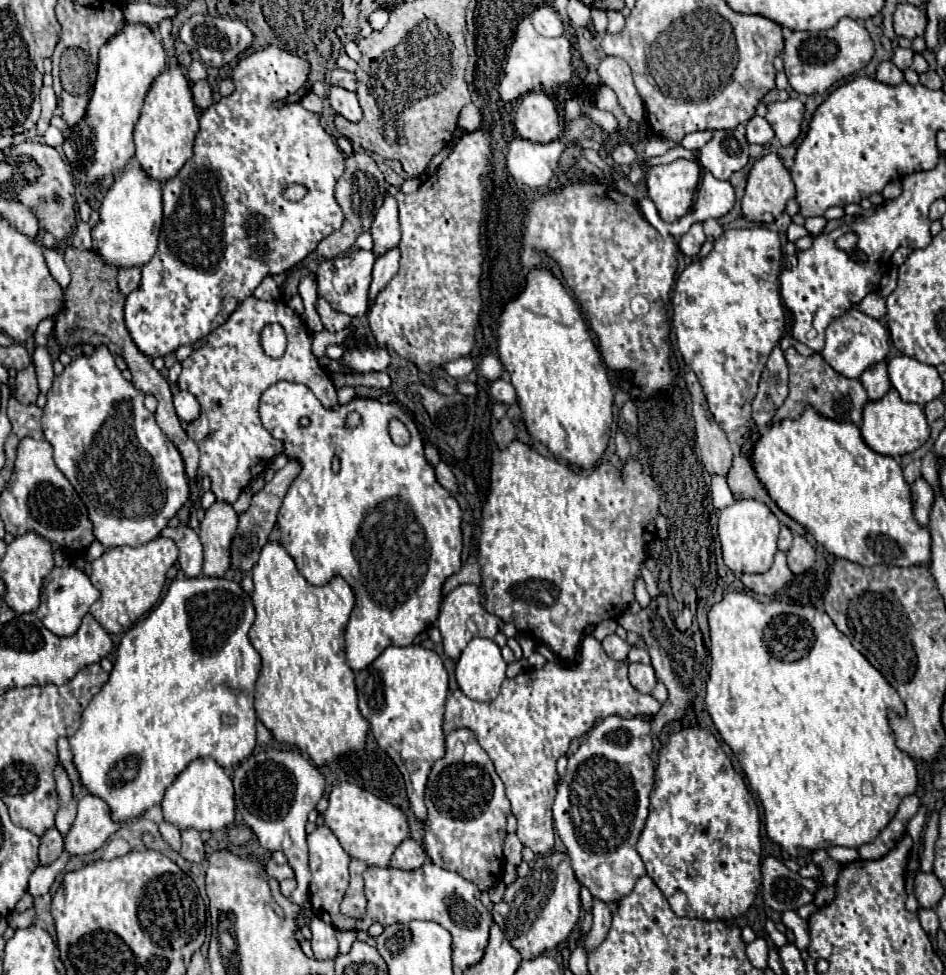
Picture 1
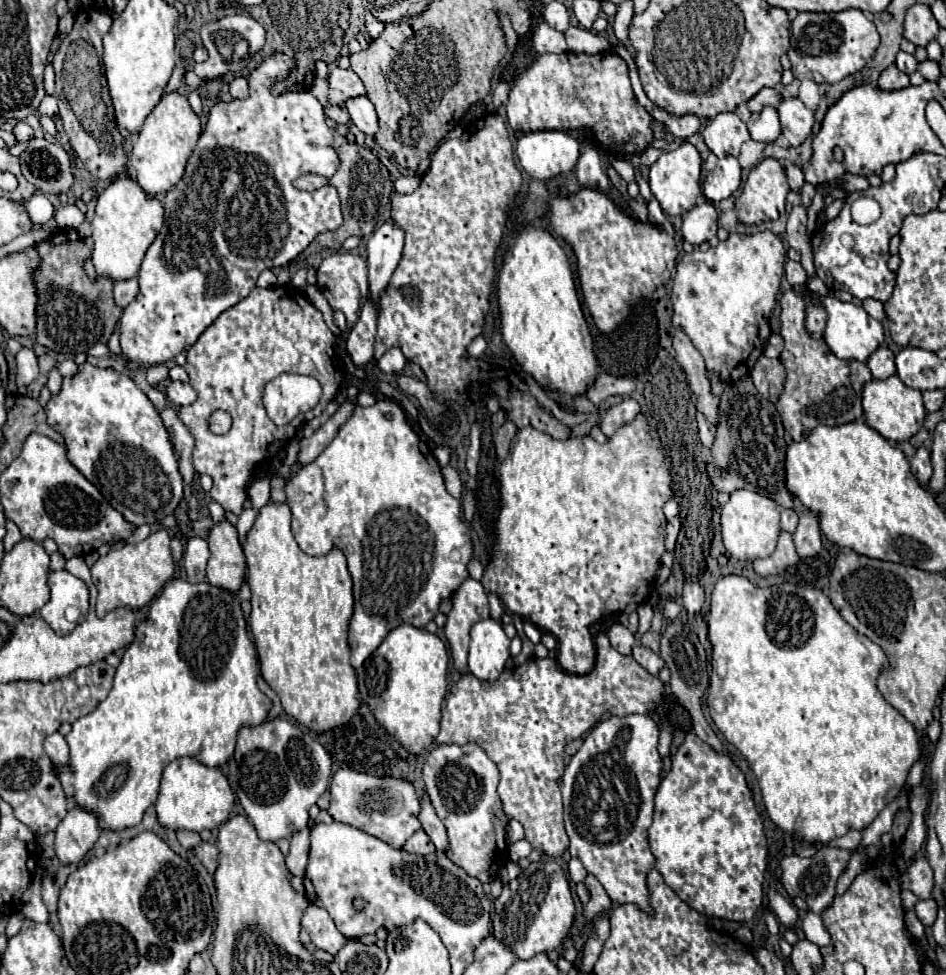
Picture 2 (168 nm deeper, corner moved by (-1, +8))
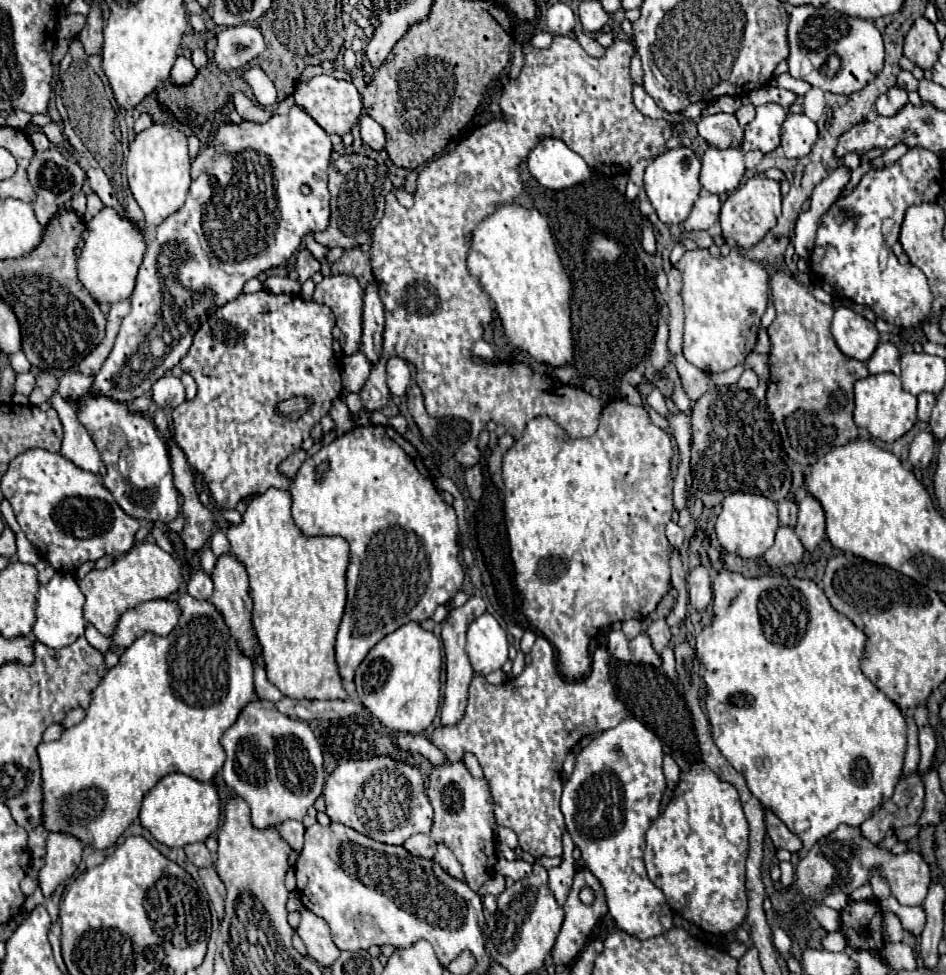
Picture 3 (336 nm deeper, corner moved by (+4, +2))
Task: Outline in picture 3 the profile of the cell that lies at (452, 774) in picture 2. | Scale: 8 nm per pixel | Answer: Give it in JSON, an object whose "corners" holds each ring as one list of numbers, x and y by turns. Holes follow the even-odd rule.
{"corners":[[464,761,442,763,430,769,426,795,434,807,434,825,430,837,436,843,444,843,452,849,458,863,462,865,464,877,472,891,478,891,492,875,496,865,494,853,494,799,486,777,472,777]]}

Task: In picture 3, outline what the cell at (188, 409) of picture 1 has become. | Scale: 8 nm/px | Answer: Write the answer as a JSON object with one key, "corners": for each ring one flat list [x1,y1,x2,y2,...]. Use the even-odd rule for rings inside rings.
{"corners":[[162,377,152,387,152,401,162,409,176,409,186,401,184,385,178,377]]}

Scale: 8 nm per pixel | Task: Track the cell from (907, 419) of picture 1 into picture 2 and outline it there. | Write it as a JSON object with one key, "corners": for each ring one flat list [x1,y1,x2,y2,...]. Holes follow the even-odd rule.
{"corners":[[891,375,887,379,871,379,863,385,863,413,869,427,877,429,885,439,901,443,911,439,921,427,923,419,927,415,921,391,907,387,897,375]]}

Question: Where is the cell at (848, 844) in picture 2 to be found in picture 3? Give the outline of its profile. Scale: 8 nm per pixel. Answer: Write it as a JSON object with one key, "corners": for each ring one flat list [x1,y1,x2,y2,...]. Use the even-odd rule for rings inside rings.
{"corners":[[918,773,900,779,890,801,886,801,880,811,876,811,868,821,860,825,862,837,870,843,880,843,888,829,900,829,906,825,916,825,924,807,924,783]]}

